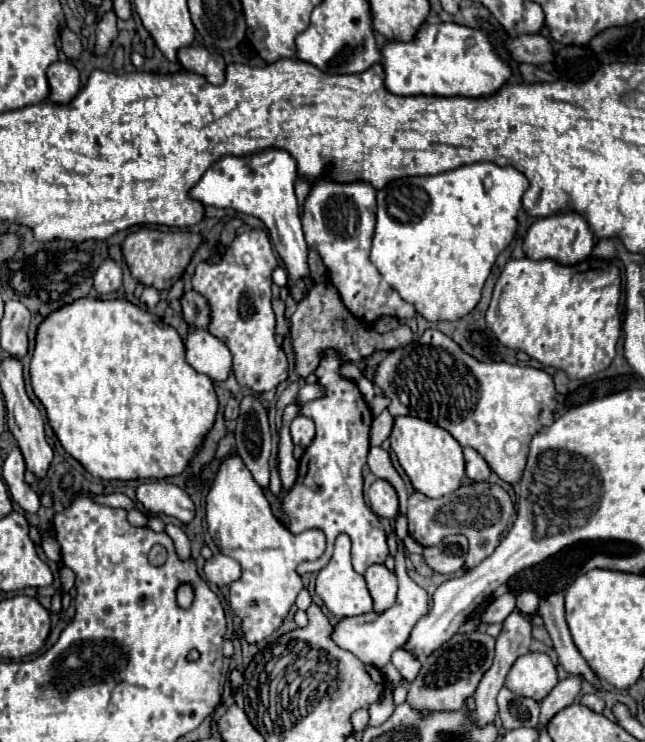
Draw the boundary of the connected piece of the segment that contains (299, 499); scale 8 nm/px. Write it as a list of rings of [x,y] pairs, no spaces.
[[[325,351],[319,369],[315,371],[319,383],[327,387],[327,395],[303,405],[303,415],[313,419],[317,427],[317,435],[313,443],[305,449],[299,459],[299,473],[295,485],[285,493],[281,511],[289,517],[289,531],[307,531],[321,529],[325,535],[325,553],[315,561],[305,561],[297,567],[299,575],[317,573],[323,569],[331,555],[333,543],[337,535],[345,533],[351,539],[351,561],[353,569],[363,575],[367,567],[375,563],[385,563],[389,555],[387,535],[379,517],[369,509],[363,499],[363,465],[367,463],[369,453],[369,429],[373,423],[373,415],[369,405],[363,401],[357,385],[349,379],[339,377],[339,367],[343,363],[333,351]]]

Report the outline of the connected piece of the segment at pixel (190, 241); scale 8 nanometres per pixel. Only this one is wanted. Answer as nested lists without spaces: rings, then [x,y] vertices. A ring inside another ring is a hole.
[[[143,227],[127,235],[127,239],[121,245],[121,251],[131,271],[131,277],[137,283],[163,291],[163,289],[169,289],[175,283],[175,279],[185,271],[201,241],[203,241],[201,235],[191,231],[157,231],[157,229]]]

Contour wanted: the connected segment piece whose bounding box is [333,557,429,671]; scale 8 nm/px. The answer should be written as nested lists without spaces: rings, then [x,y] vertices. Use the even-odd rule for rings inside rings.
[[[397,557],[395,559],[395,575],[399,581],[399,593],[397,593],[397,601],[391,609],[383,611],[379,617],[375,613],[365,613],[365,615],[357,615],[357,617],[347,617],[341,619],[339,625],[335,627],[333,639],[339,647],[351,651],[355,657],[359,657],[363,663],[375,665],[379,671],[383,671],[383,667],[389,663],[389,657],[395,649],[399,649],[407,639],[411,629],[415,627],[415,623],[427,613],[429,609],[429,597],[427,593],[407,575],[405,569],[405,559]]]

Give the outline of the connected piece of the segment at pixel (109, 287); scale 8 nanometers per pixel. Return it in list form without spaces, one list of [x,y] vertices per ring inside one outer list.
[[[107,259],[107,261],[97,269],[93,287],[95,287],[95,291],[101,293],[101,295],[113,293],[113,291],[117,291],[117,289],[121,287],[121,277],[123,277],[121,267],[119,267],[115,261]]]

